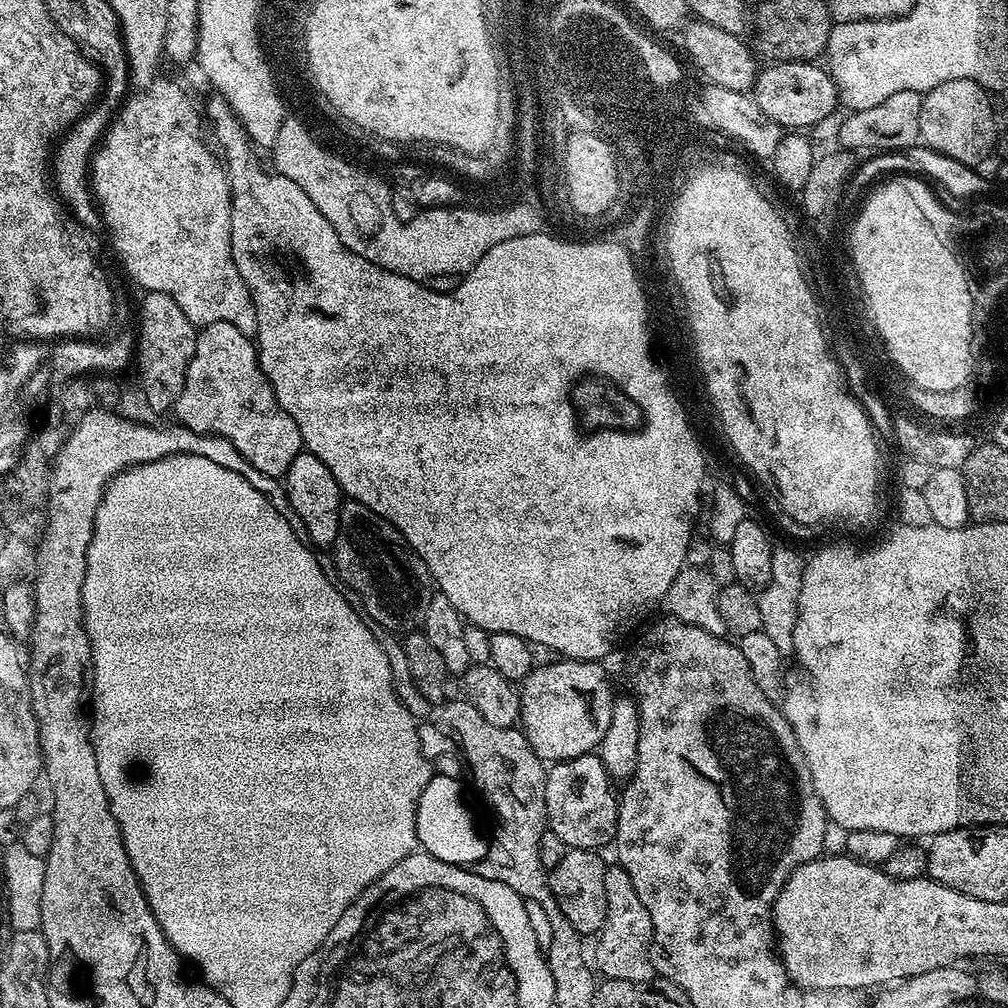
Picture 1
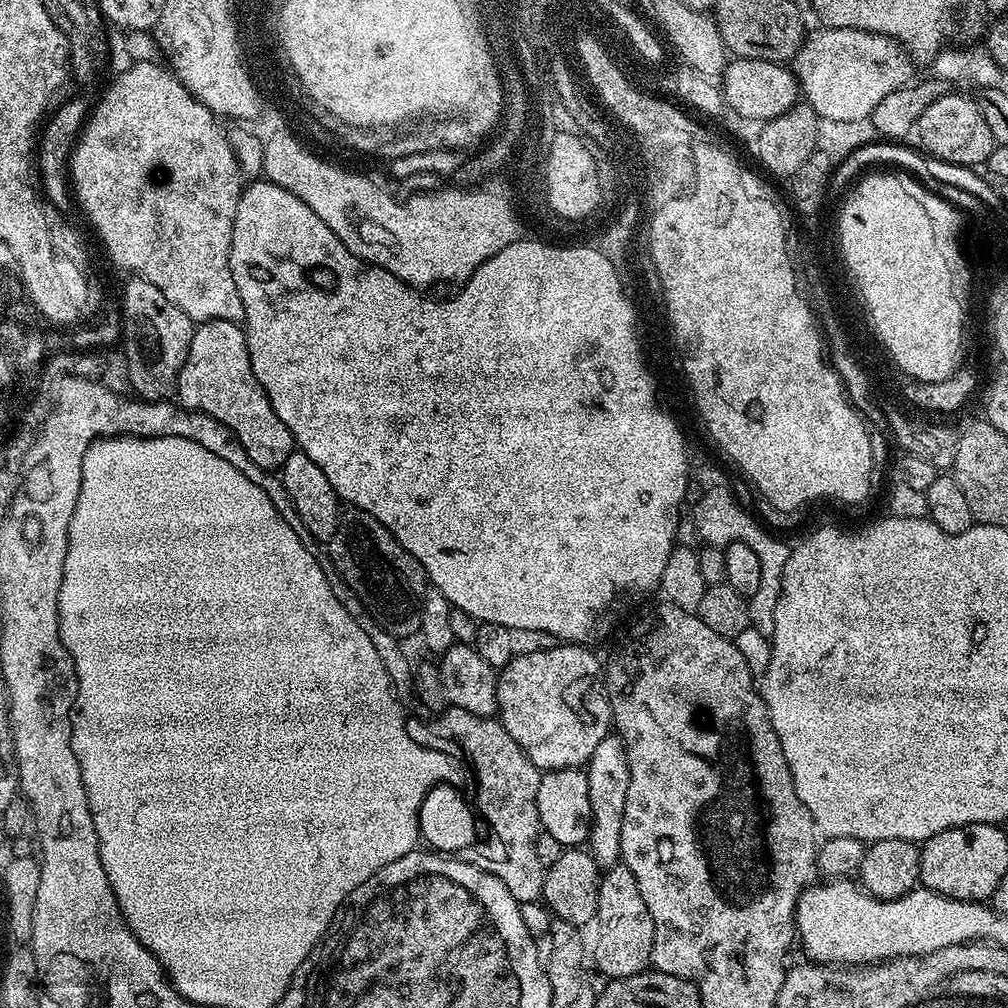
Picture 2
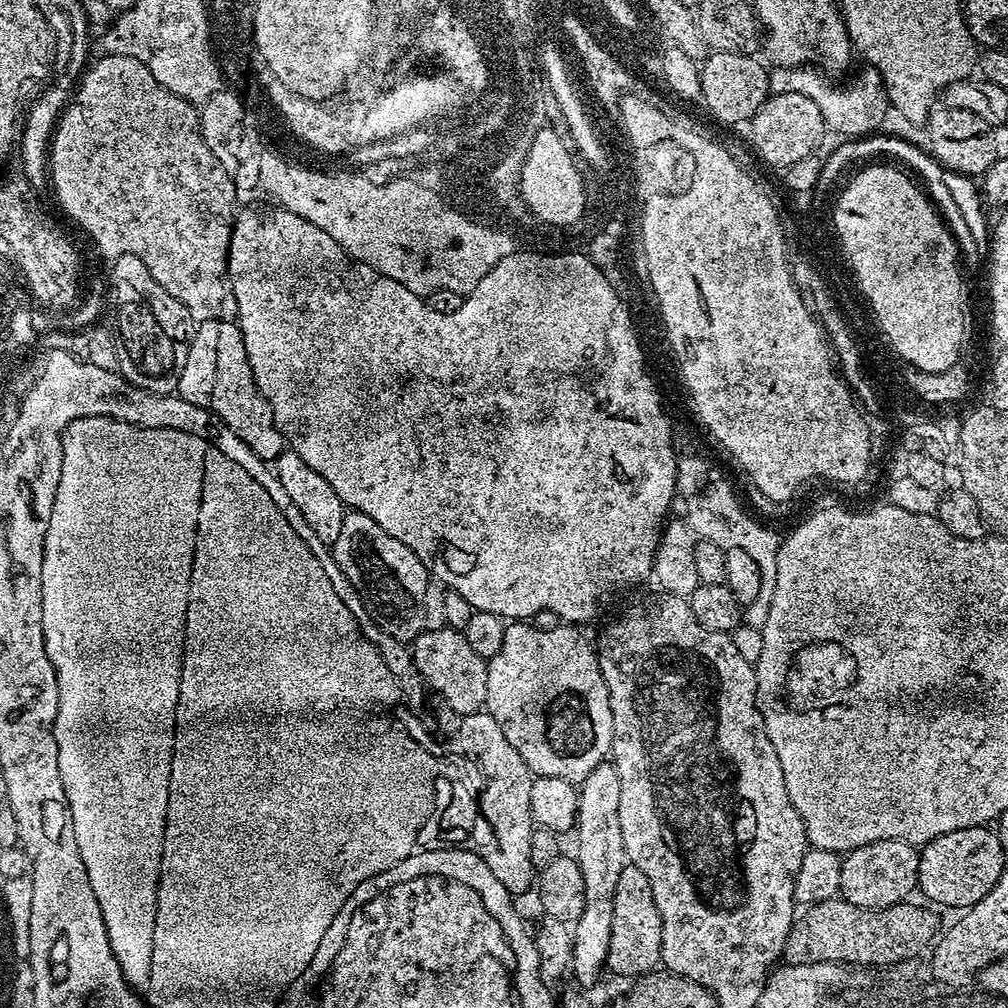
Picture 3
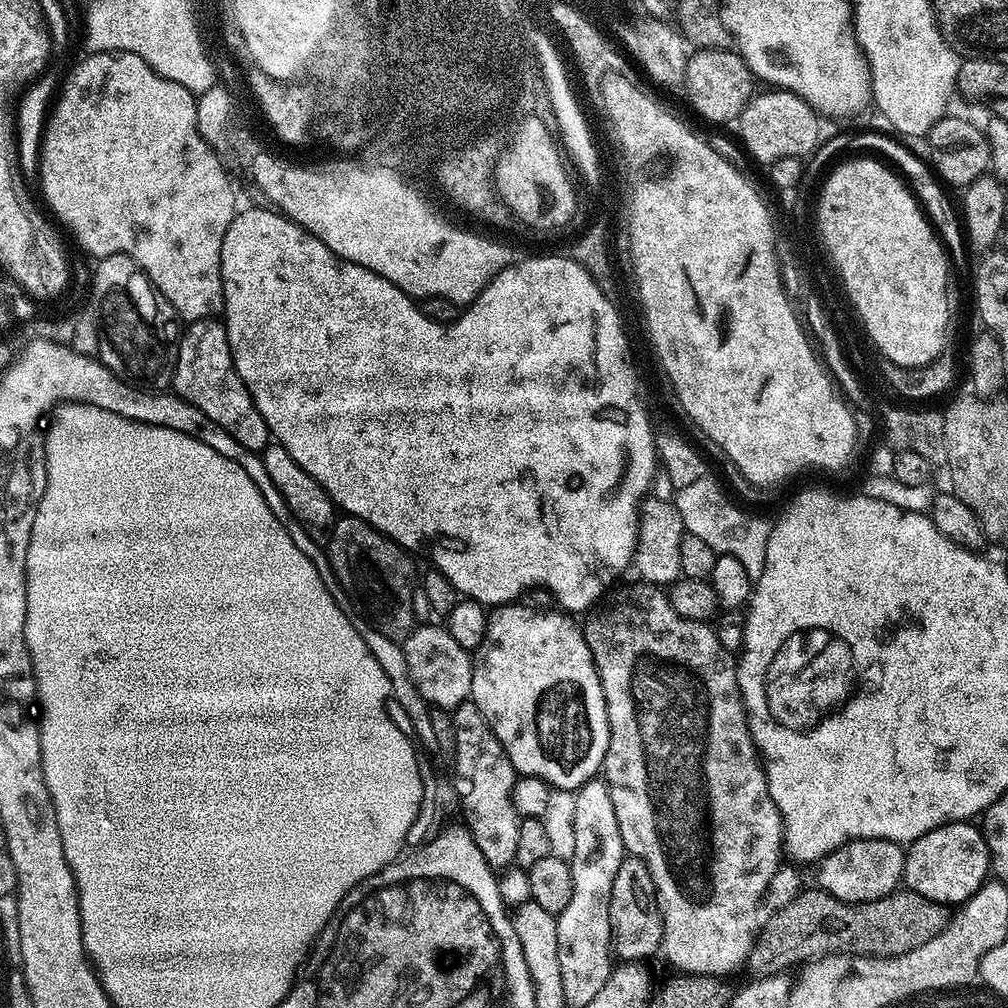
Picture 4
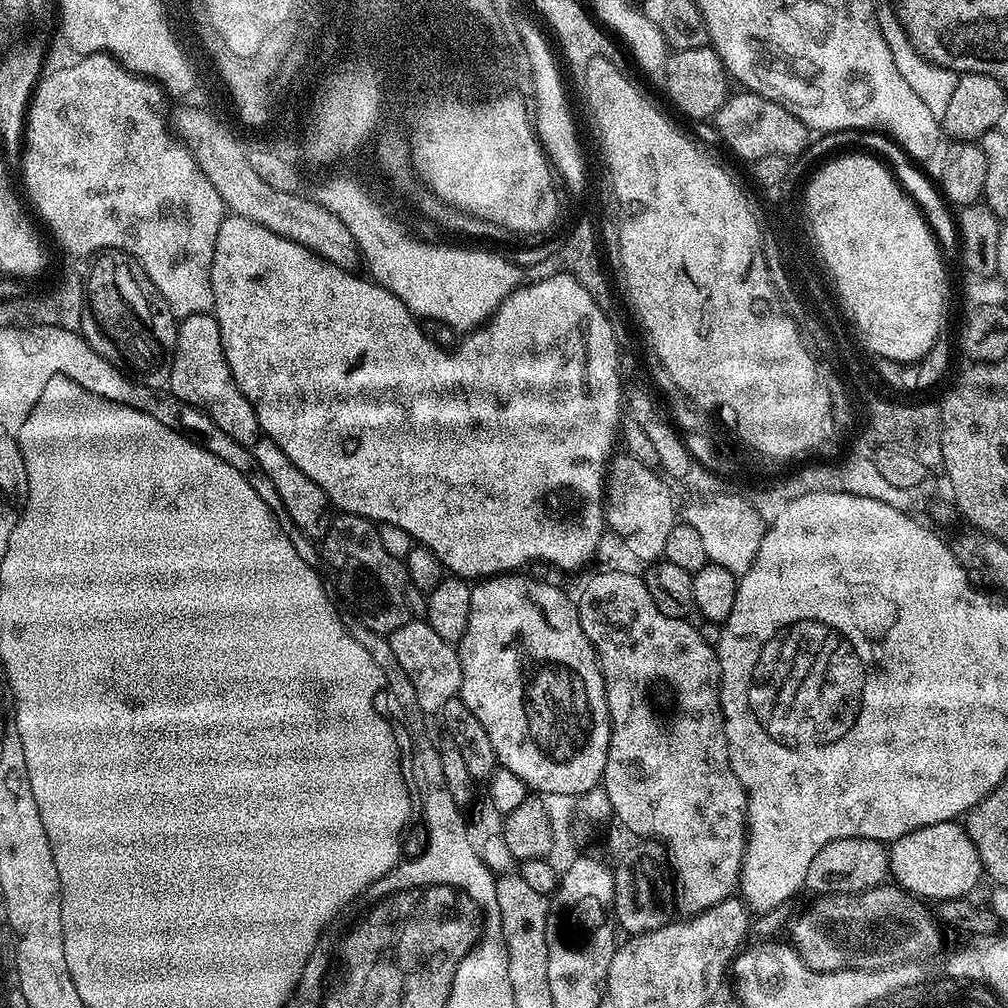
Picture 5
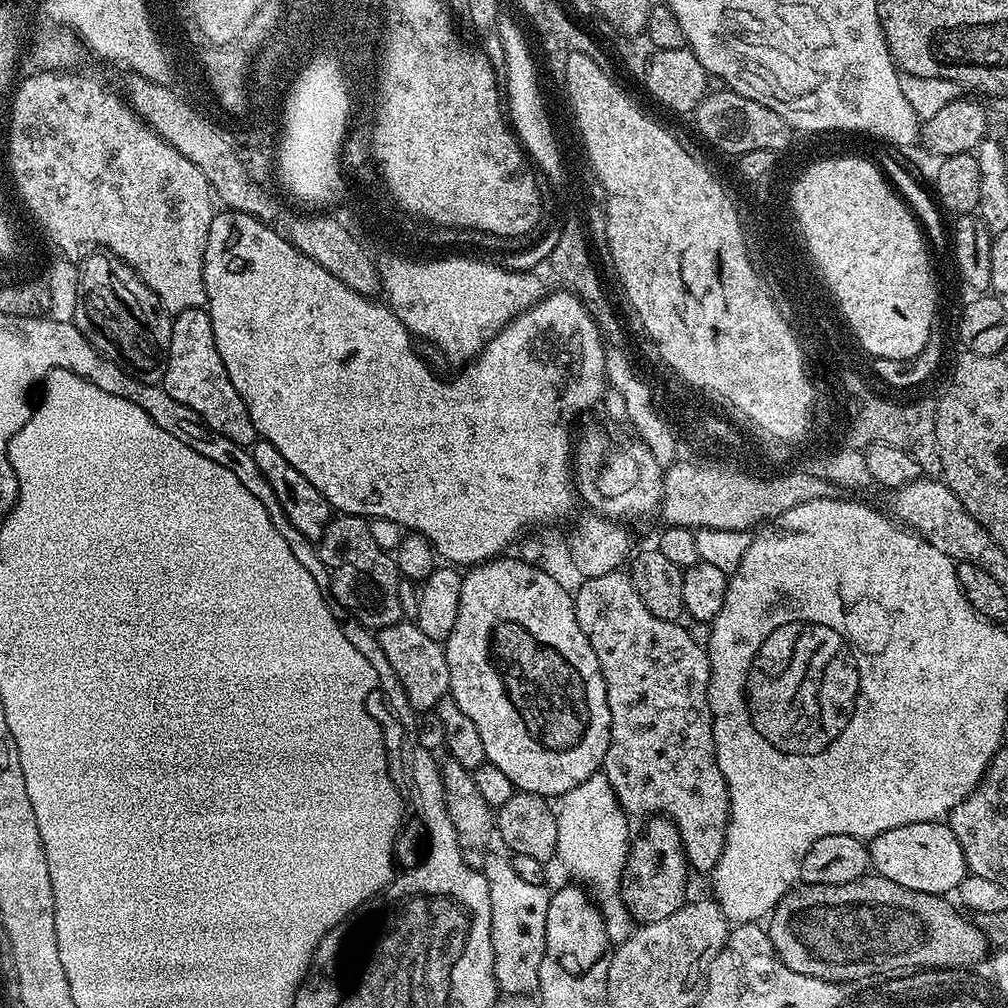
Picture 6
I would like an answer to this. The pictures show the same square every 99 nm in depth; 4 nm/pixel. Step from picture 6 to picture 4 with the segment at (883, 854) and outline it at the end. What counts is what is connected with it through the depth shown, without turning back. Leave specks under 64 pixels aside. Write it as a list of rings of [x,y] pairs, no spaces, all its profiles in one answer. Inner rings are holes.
[[[972,822],[943,824],[911,841],[904,853],[903,887],[939,904],[967,904],[990,876],[990,853],[984,833],[974,825]]]

